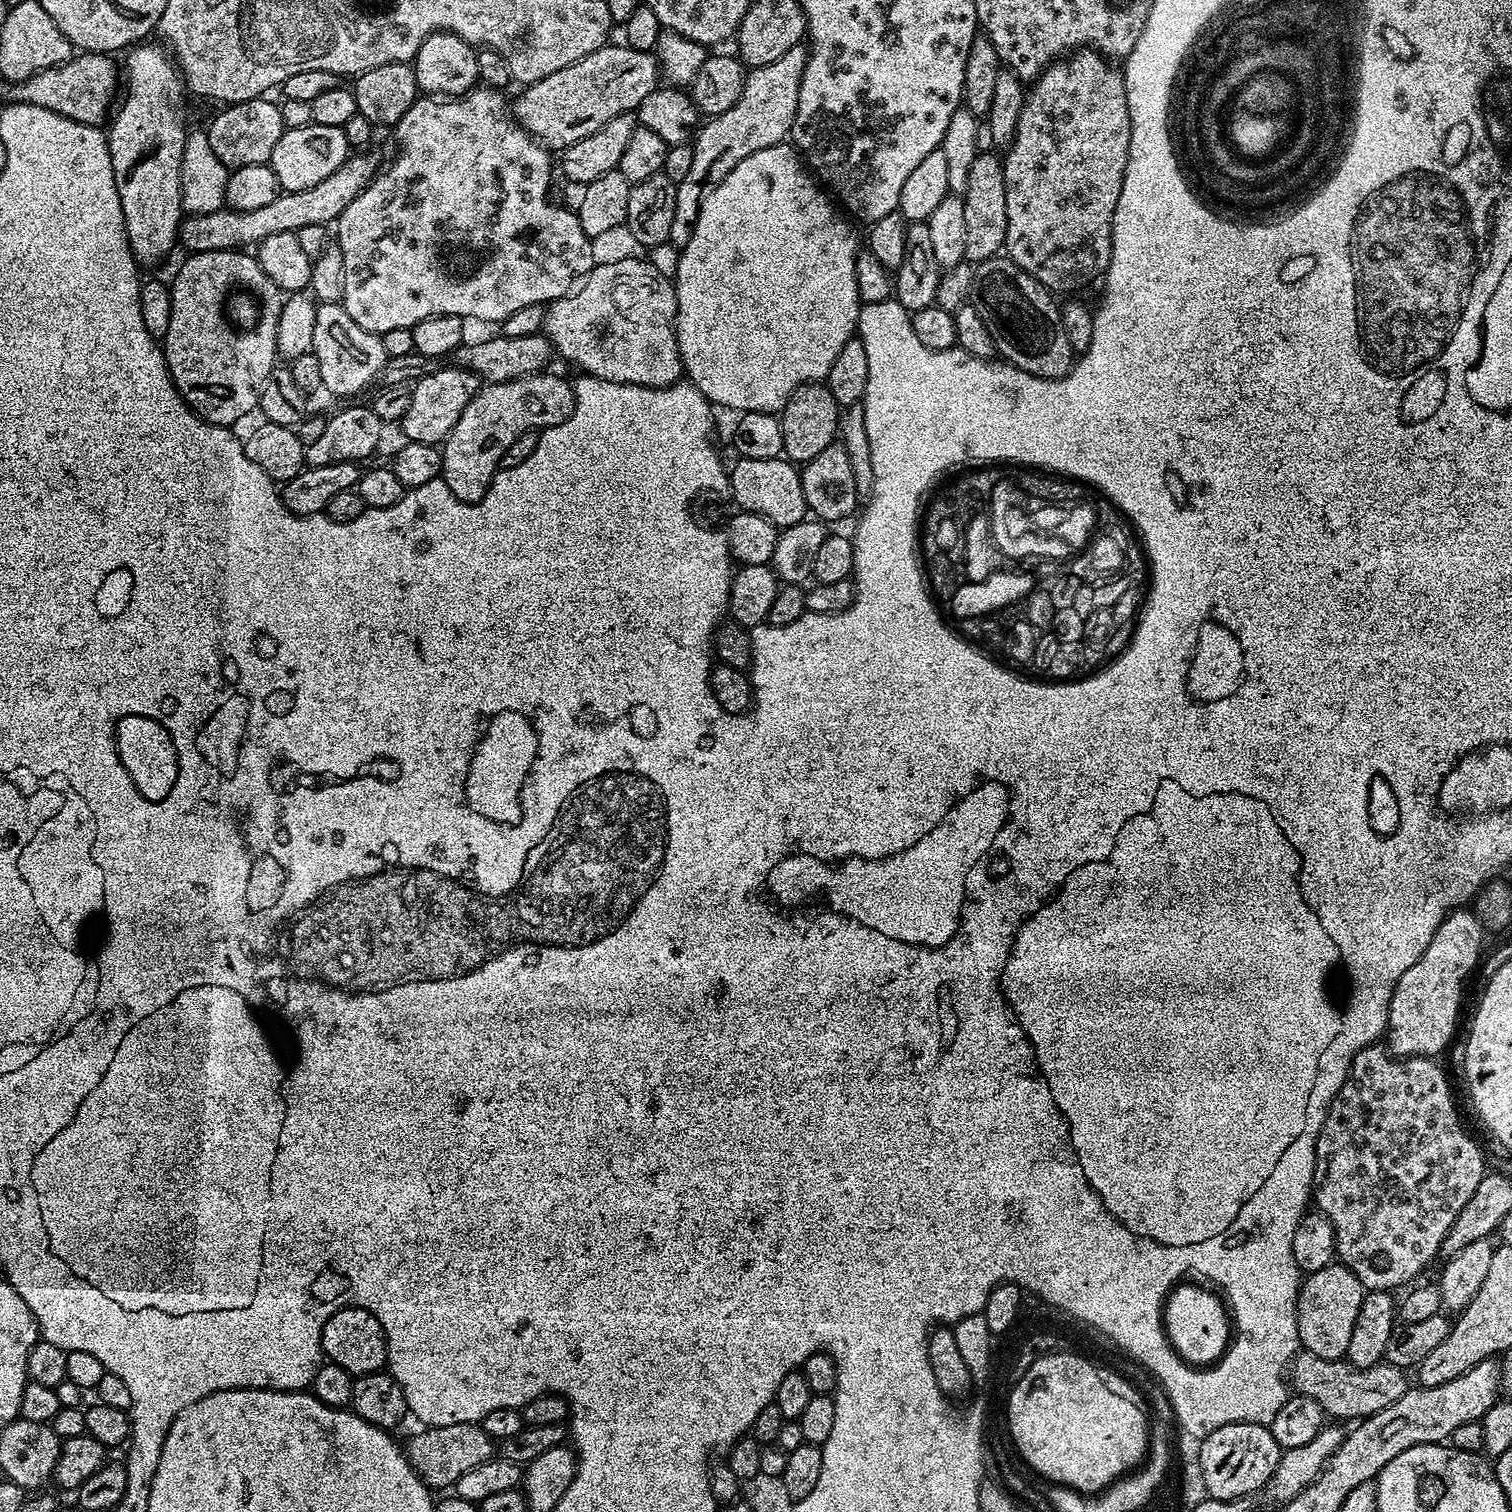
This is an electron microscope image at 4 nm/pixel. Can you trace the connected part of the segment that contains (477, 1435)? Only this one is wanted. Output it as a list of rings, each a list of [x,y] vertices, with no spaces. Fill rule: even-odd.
[[[479,1423],[438,1426],[437,1428],[425,1427],[420,1431],[424,1432],[418,1433],[409,1444],[406,1444],[406,1451],[408,1461],[412,1463],[412,1469],[424,1479],[429,1489],[451,1489],[458,1482],[458,1478],[462,1478],[462,1474],[466,1474],[466,1470],[474,1470],[474,1466],[482,1466],[482,1462],[493,1459],[494,1452],[492,1452],[492,1448],[494,1448],[494,1441],[486,1434],[486,1430]]]

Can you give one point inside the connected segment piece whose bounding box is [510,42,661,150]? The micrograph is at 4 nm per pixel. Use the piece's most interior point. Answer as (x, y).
(572, 103)

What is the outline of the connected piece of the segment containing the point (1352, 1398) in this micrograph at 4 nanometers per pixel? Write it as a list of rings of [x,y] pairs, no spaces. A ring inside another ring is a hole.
[[[1305,1350],[1297,1351],[1290,1365],[1290,1384],[1299,1395],[1314,1398],[1329,1417],[1359,1422],[1398,1402],[1410,1387],[1409,1373],[1387,1362],[1369,1368],[1354,1368],[1347,1359],[1327,1360]]]

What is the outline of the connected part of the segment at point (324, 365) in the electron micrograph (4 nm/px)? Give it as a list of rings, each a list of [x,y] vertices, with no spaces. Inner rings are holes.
[[[317,303],[314,314],[314,342],[312,350],[318,358],[322,373],[323,391],[332,396],[356,396],[363,388],[371,386],[383,373],[385,354],[380,336],[362,330],[350,314],[346,314],[343,303]]]

